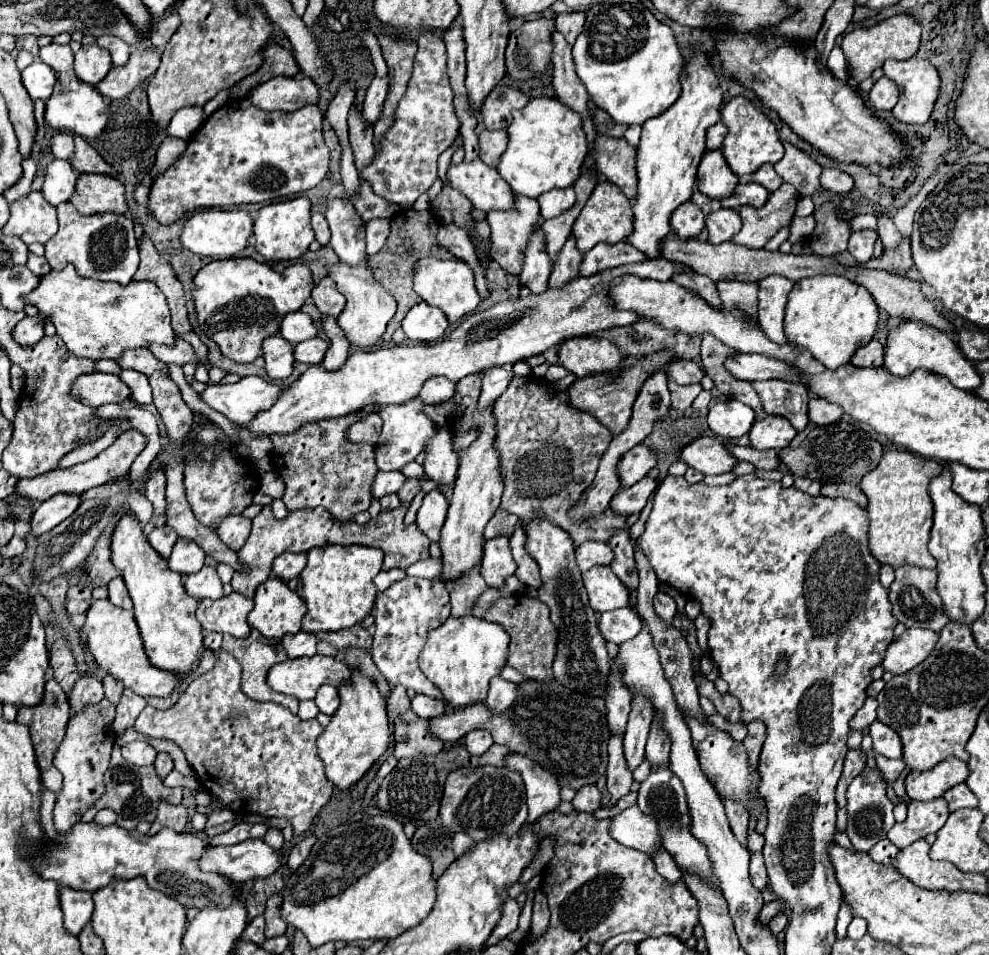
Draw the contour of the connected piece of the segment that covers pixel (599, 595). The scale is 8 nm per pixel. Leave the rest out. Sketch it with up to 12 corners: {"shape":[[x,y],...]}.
{"shape":[[608,566],[582,580],[592,610],[628,606],[628,588]]}

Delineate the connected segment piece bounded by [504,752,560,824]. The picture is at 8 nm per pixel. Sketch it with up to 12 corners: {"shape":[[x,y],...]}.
{"shape":[[518,752],[504,766],[518,772],[528,796],[526,824],[560,804],[558,780]]}

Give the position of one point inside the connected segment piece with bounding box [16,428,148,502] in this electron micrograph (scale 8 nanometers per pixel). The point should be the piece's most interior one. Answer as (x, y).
(116, 460)

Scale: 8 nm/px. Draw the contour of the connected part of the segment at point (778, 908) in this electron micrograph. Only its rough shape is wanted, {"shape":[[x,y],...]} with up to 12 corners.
{"shape":[[768,902],[758,914],[758,922],[768,926],[778,912],[782,902]]}

